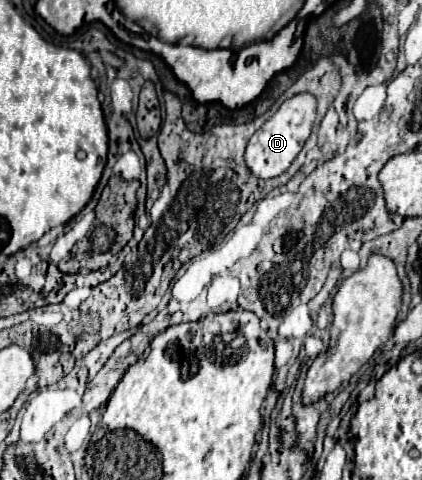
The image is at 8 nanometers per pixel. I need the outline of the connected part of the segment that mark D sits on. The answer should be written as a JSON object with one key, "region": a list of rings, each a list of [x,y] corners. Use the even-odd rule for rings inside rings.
{"region":[[[297,93],[291,99],[287,99],[277,109],[277,113],[253,133],[253,137],[247,143],[245,161],[251,173],[257,175],[259,179],[271,179],[285,173],[293,163],[293,159],[299,155],[307,137],[311,135],[315,113],[317,113],[317,101],[315,97],[311,97],[311,93]]]}

